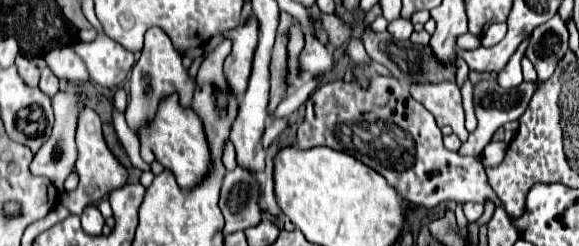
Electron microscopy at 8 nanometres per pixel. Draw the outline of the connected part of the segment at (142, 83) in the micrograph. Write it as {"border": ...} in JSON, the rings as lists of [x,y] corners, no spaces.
{"border":[[[151,27],[145,33],[145,45],[143,45],[141,57],[131,71],[131,103],[127,105],[127,111],[125,111],[129,127],[139,135],[145,119],[151,119],[155,115],[159,99],[163,99],[169,93],[179,93],[181,105],[191,107],[191,97],[195,91],[197,91],[195,79],[187,75],[187,69],[181,65],[181,55],[175,51],[167,33],[161,27]]]}

